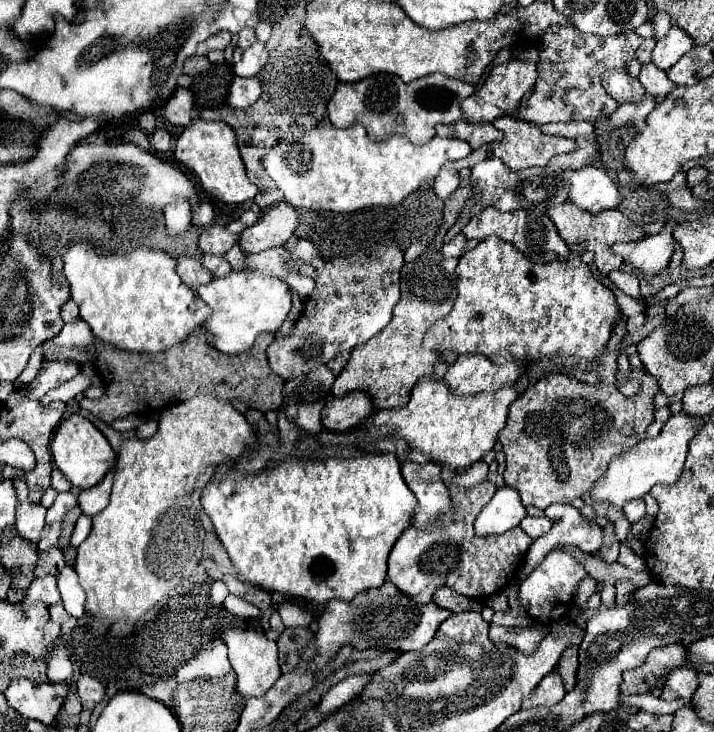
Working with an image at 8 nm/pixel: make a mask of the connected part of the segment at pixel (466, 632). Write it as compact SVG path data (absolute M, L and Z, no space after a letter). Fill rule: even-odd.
M459 612L451 614L441 626L439 632L441 636L447 636L455 642L477 642L483 646L485 652L491 652L491 638L489 638L489 624L481 618L479 612Z

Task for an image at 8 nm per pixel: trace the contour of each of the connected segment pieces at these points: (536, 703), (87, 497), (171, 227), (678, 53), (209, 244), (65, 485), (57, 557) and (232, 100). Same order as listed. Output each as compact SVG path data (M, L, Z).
M553 670L551 674L547 674L539 686L535 688L535 692L531 692L531 696L527 696L527 700L523 700L523 710L529 708L539 708L539 706L553 706L557 702L561 702L565 696L565 688L563 688L563 680L561 676Z
M113 468L107 474L107 478L103 478L103 484L95 484L95 488L87 488L87 492L79 494L79 506L81 506L83 514L95 516L109 504L111 484L113 484Z
M185 200L171 204L165 210L165 226L171 236L179 236L185 230L189 230L191 228L191 206L187 206Z
M673 26L669 34L661 40L657 40L653 48L653 64L661 70L669 70L685 52L689 52L693 46L693 40L689 34L685 34L681 28Z
M215 224L209 228L203 228L201 236L199 236L199 250L203 254L219 254L225 256L225 252L237 242L237 234L227 232L223 226Z
M59 468L53 470L51 474L51 486L57 490L57 492L67 492L71 488L71 482L63 476L63 472L59 472Z
M51 548L47 552L39 552L39 562L35 568L35 576L43 578L43 576L57 576L65 566L63 560L63 552L59 548Z
M235 76L229 88L227 102L235 108L249 108L261 96L261 84L257 78L239 78Z

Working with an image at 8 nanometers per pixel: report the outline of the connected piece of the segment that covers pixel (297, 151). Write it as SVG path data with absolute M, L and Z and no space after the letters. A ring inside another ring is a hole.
M353 124L349 128L335 126L317 126L313 130L299 130L287 134L271 152L265 154L263 164L267 174L275 180L277 188L283 190L283 200L295 208L307 210L333 210L333 212L357 212L373 206L397 206L411 192L429 186L439 174L445 160L459 160L471 154L471 146L457 138L441 138L433 136L427 144L415 146L403 136L389 136L387 140L371 140L361 124Z

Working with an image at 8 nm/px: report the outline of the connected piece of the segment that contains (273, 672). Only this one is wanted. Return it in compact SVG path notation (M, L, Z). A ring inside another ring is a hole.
M227 628L223 632L223 640L229 646L231 666L237 672L237 692L245 698L263 696L281 676L277 660L277 644L269 640L264 632L239 628Z

